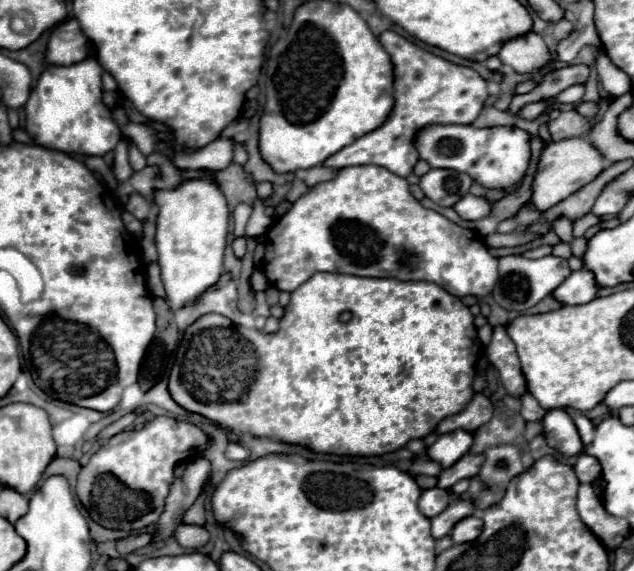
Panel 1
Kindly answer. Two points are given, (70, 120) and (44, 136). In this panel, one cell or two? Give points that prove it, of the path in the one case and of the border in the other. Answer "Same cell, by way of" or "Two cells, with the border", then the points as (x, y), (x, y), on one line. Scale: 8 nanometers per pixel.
Same cell, by way of (53, 118)

